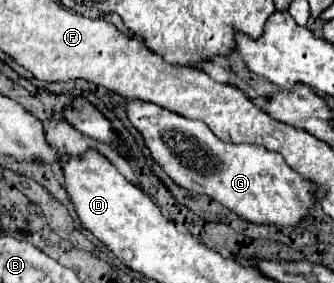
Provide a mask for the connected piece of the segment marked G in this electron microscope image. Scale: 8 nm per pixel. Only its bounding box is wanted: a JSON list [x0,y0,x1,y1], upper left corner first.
[126,101,316,227]

